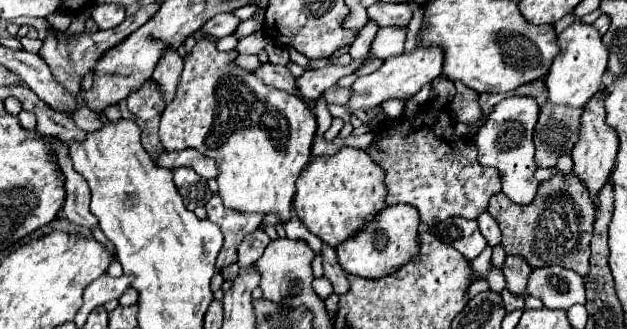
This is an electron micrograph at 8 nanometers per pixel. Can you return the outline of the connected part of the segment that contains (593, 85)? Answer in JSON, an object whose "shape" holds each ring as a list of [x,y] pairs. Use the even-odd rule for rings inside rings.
{"shape":[[[573,22],[569,24],[559,36],[561,52],[555,56],[551,64],[551,72],[545,78],[549,100],[555,104],[567,106],[585,106],[601,88],[603,88],[603,74],[609,62],[609,50],[601,40],[601,34],[591,24]]]}

